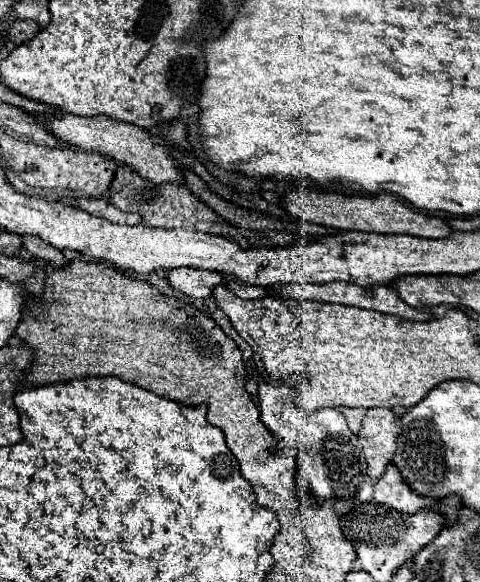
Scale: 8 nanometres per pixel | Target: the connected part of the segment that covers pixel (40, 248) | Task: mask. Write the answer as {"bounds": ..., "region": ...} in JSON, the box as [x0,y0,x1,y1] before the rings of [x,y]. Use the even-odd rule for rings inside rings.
{"bounds":[22,235,64,267],"region":[[[24,235],[22,237],[22,247],[32,255],[32,257],[40,257],[40,259],[48,259],[52,263],[52,267],[62,267],[64,265],[64,255],[52,247],[52,245],[46,245],[40,237],[34,237],[34,235]]]}

